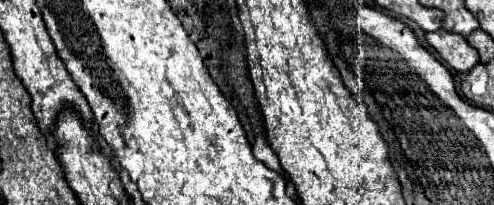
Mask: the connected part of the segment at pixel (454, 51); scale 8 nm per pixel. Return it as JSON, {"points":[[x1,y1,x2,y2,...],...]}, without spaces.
{"points":[[438,29,428,33,426,39,438,51,438,55,458,73,466,73,478,63,476,49,470,47,468,41,460,35,452,35,444,29]]}

